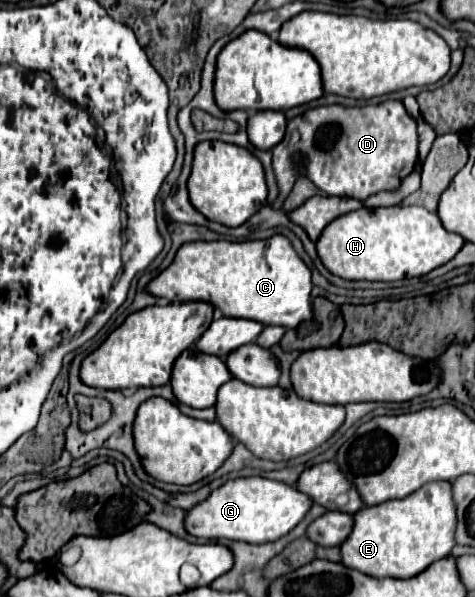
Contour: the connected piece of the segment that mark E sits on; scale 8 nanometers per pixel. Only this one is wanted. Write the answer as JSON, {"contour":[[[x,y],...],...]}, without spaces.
{"contour":[[[449,481],[425,483],[413,495],[365,507],[353,513],[353,533],[341,543],[341,563],[365,575],[409,579],[433,561],[447,557],[455,545],[455,503]]]}

